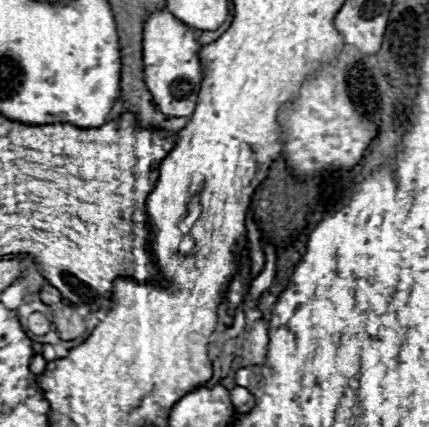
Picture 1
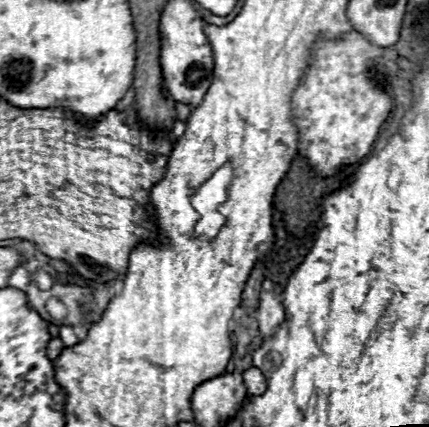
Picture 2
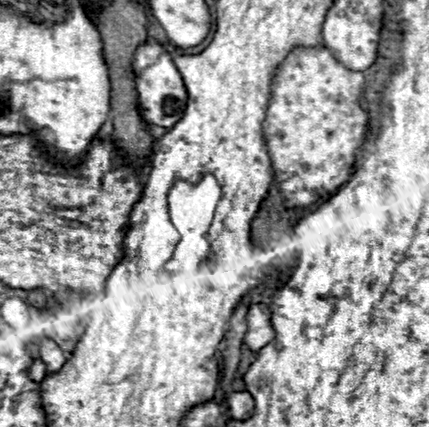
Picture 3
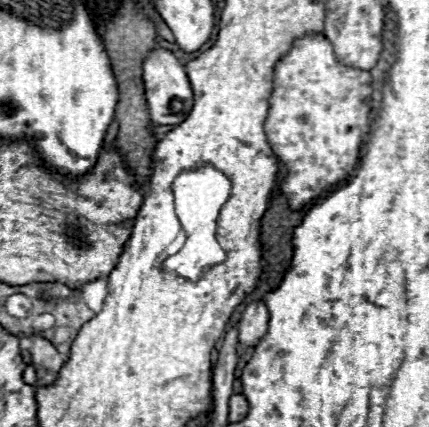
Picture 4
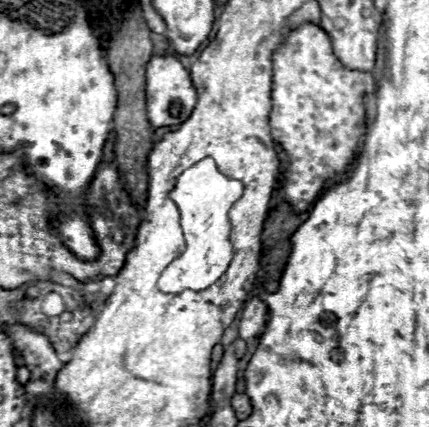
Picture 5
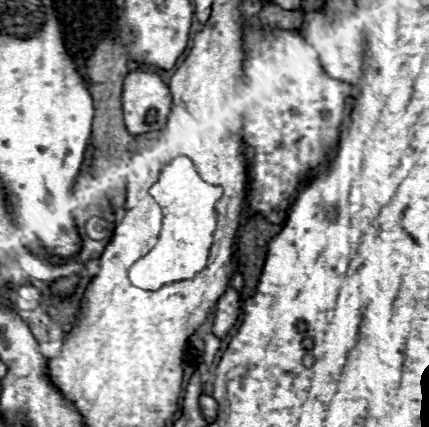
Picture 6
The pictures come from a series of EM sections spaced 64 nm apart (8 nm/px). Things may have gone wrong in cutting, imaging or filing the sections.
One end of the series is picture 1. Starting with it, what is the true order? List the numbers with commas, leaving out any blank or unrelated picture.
1, 2, 3, 4, 5, 6

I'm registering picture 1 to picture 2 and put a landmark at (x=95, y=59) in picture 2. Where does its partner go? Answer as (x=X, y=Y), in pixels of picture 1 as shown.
(x=82, y=74)

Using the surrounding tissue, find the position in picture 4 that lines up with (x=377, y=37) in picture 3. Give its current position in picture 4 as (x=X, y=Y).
(x=382, y=34)

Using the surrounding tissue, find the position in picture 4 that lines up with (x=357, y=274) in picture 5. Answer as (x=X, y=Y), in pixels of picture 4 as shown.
(x=354, y=278)

